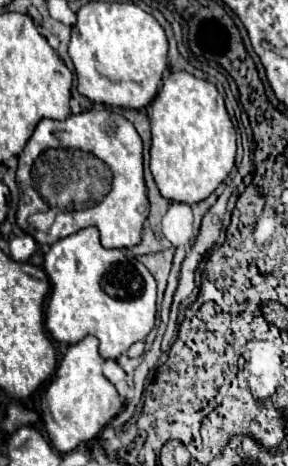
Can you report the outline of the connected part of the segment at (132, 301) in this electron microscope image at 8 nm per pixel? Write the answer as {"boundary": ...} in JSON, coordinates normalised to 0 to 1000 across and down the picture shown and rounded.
{"boundary":[[[333,487],[278,491],[271,500],[243,504],[243,509],[229,509],[229,513],[194,517],[194,521],[174,530],[174,539],[160,543],[160,552],[153,552],[153,577],[160,577],[160,586],[167,586],[167,594],[174,594],[174,607],[181,607],[181,629],[174,629],[174,642],[167,642],[167,655],[160,655],[160,706],[167,706],[167,715],[181,719],[188,732],[229,736],[229,740],[257,740],[257,736],[285,732],[299,719],[326,719],[326,723],[347,732],[347,762],[354,762],[361,770],[410,770],[424,758],[444,753],[444,745],[451,745],[458,736],[500,732],[507,719],[528,710],[535,685],[542,685],[542,603],[535,603],[535,594],[521,590],[521,582],[514,582],[486,560],[472,560],[472,556],[458,556],[458,552],[438,552],[431,539],[417,539],[417,534],[361,534],[361,530],[347,526],[347,504],[340,504],[340,491],[333,491]]]}

